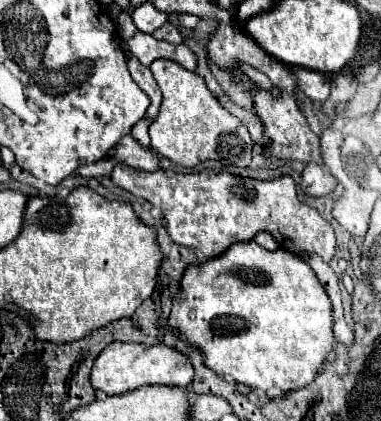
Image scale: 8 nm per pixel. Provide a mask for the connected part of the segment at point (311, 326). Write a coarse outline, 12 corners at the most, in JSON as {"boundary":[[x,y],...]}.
{"boundary":[[284,249],[186,267],[168,327],[252,389],[310,385],[332,303]]}

